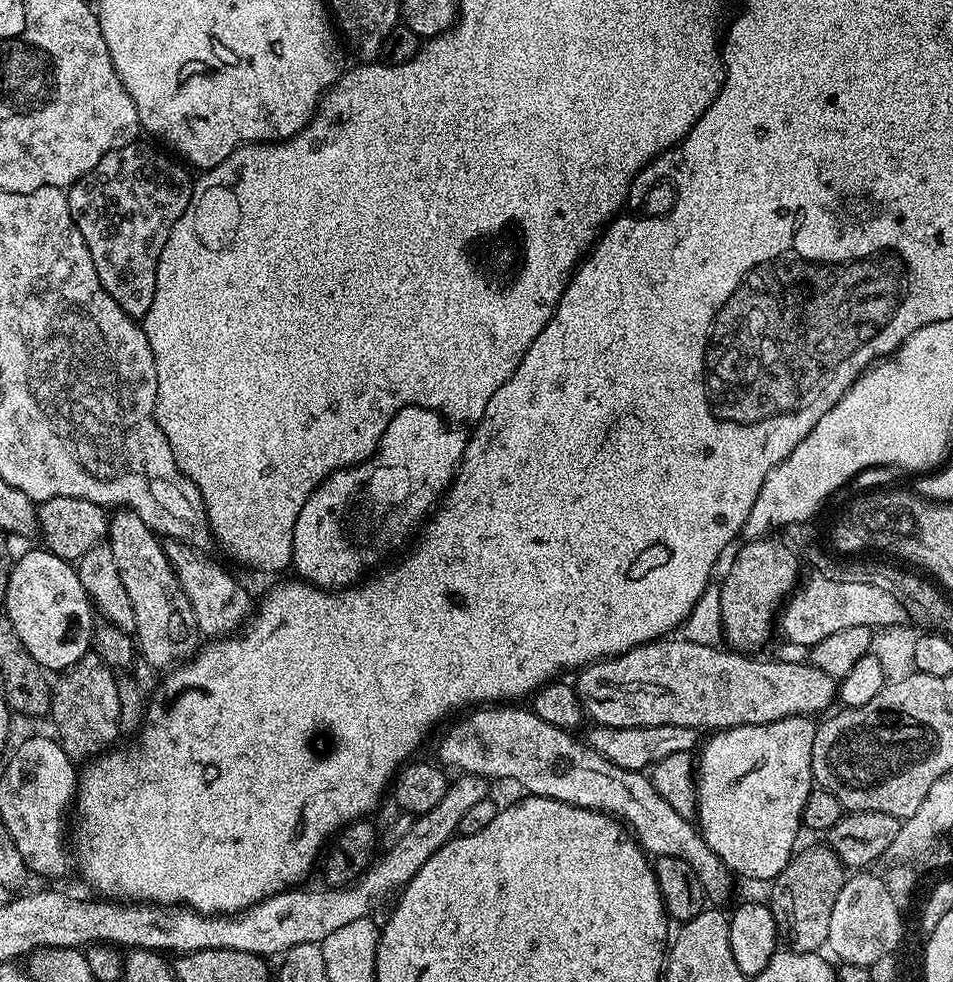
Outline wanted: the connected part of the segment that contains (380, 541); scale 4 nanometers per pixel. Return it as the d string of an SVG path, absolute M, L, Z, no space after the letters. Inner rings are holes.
M403 408L398 410L394 414L394 418L388 421L386 430L380 439L380 444L376 448L376 453L362 464L355 464L352 468L344 468L340 472L330 474L313 490L310 498L306 498L306 506L302 506L302 514L298 514L298 522L294 522L294 546L292 547L291 567L296 568L295 575L309 584L316 585L317 588L339 590L355 585L365 575L363 572L367 568L373 567L372 569L375 569L377 567L375 564L379 560L386 559L395 548L402 547L404 539L412 531L415 533L427 521L430 513L439 505L444 493L447 492L448 485L452 483L456 474L456 467L460 465L460 459L464 456L464 448L467 444L468 436L465 429L445 420L438 412L432 412L429 408Z

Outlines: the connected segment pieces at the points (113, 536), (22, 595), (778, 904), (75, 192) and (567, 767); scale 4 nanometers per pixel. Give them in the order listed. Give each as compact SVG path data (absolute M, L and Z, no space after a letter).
M121 508L109 515L106 542L110 546L110 554L114 554L114 562L118 565L118 575L121 576L122 583L126 585L130 606L134 606L134 622L136 623L134 643L139 655L153 670L159 670L159 668L171 670L183 664L184 661L193 659L202 644L200 627L194 618L194 610L190 610L190 598L186 590L182 590L176 571L168 561L168 555L164 553L161 537L148 528L146 522L142 522L142 518L138 518L138 514L131 508Z
M37 546L22 553L20 557L15 557L9 570L9 582L2 607L5 608L3 611L14 626L18 638L22 638L22 646L30 650L30 658L34 658L34 662L38 662L49 673L60 674L65 669L74 667L93 647L94 609L75 567L43 546Z
M826 844L812 846L797 851L783 870L774 879L772 896L768 903L771 913L774 914L777 933L789 943L787 944L796 952L819 951L827 945L831 911L834 908L834 901L838 898L838 893L844 885L846 879L846 869L838 858L835 851Z
M143 142L110 150L110 154L106 154L102 162L94 166L94 170L82 174L82 178L75 180L66 192L70 214L90 250L90 258L94 258L94 270L98 270L100 287L110 294L110 298L114 298L114 302L118 302L118 306L122 306L130 319L137 322L143 321L146 310L150 310L150 302L154 302L158 258L166 246L166 238L170 238L174 222L182 218L192 197L194 180L188 177L189 169L173 159L167 151L164 152Z
M476 706L465 711L459 718L453 719L456 721L445 730L444 737L436 748L437 754L440 755L439 763L449 769L460 768L456 770L470 776L483 776L492 782L513 780L514 783L521 784L525 788L523 790L525 793L554 798L558 802L615 816L635 836L636 843L644 849L645 853L653 857L678 857L690 862L690 866L694 866L694 874L698 874L698 882L702 882L705 897L709 901L720 902L716 900L727 898L728 879L730 879L728 869L720 861L718 854L710 850L699 827L692 820L682 818L682 814L678 814L678 810L674 810L674 806L670 806L670 802L666 802L666 798L658 794L651 779L643 771L623 769L583 739L575 740L572 737L575 735L571 731L550 726L550 722L542 722L542 718L538 718L538 714L534 714L527 707L516 707L520 706Z

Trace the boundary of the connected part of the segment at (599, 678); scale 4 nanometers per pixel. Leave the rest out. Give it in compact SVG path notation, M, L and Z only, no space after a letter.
M661 638L653 640L650 644L639 644L636 648L631 648L629 652L623 652L620 656L610 656L596 663L588 665L586 668L579 669L577 680L574 680L574 687L578 698L582 702L584 711L589 721L597 725L606 727L652 727L652 726L690 726L699 730L723 730L726 728L737 728L743 724L765 724L766 722L778 722L787 716L810 716L815 717L816 712L827 713L828 707L838 696L837 677L826 674L818 670L811 662L800 664L788 664L786 661L769 658L769 660L755 660L755 655L745 654L740 650L727 650L723 652L720 646L699 645L683 638Z

